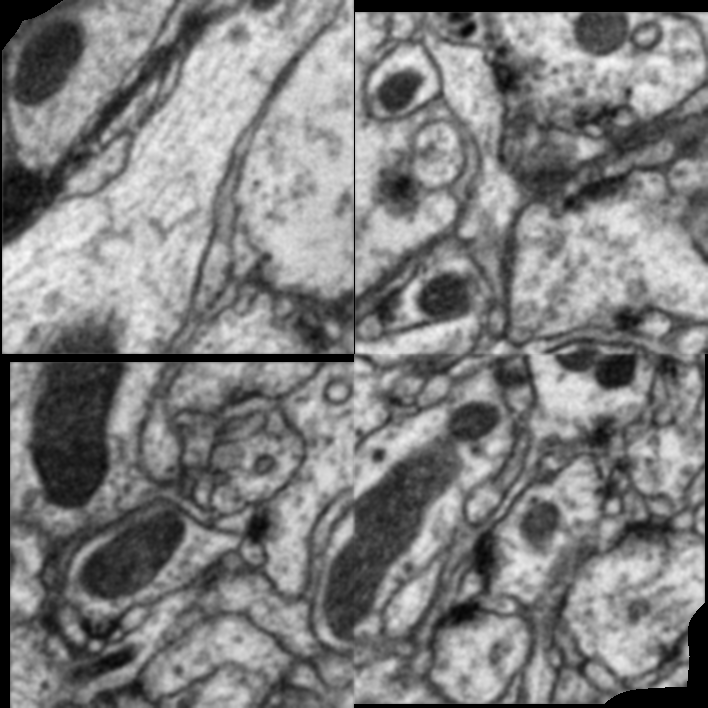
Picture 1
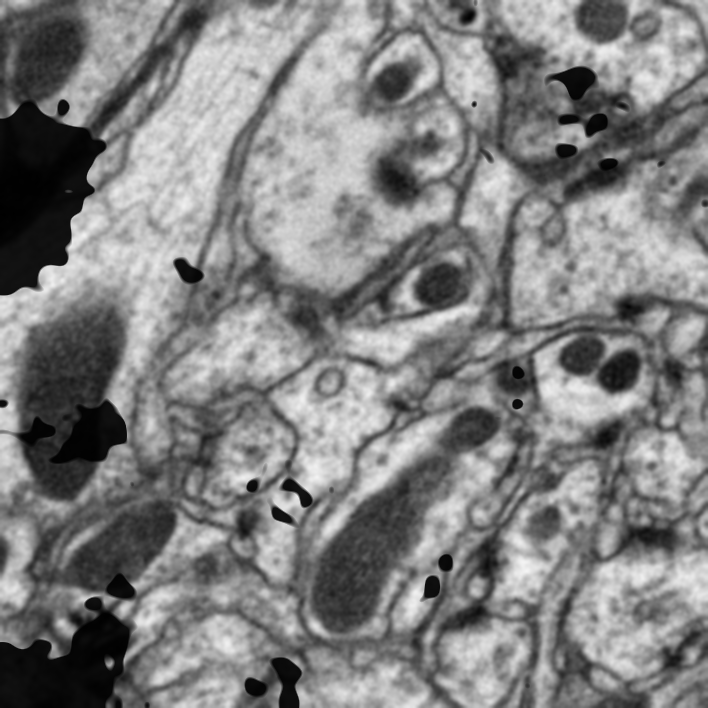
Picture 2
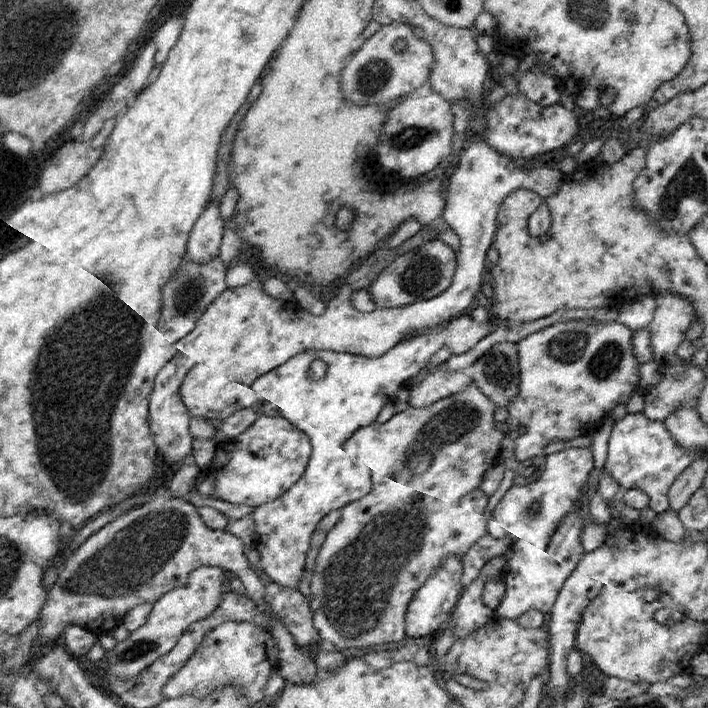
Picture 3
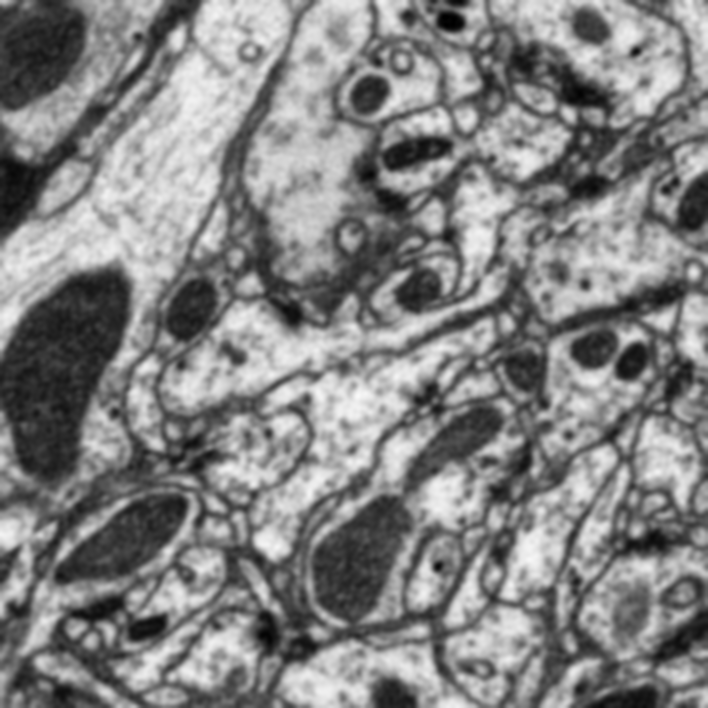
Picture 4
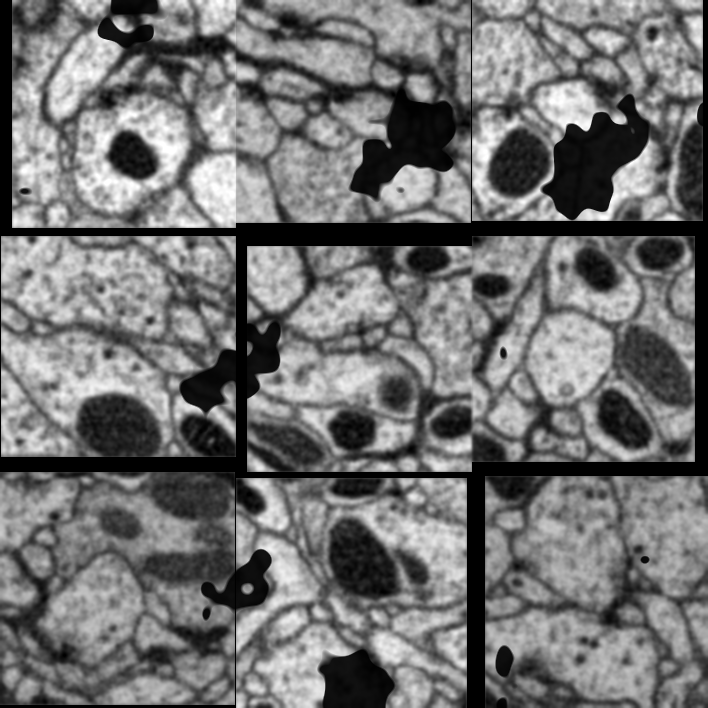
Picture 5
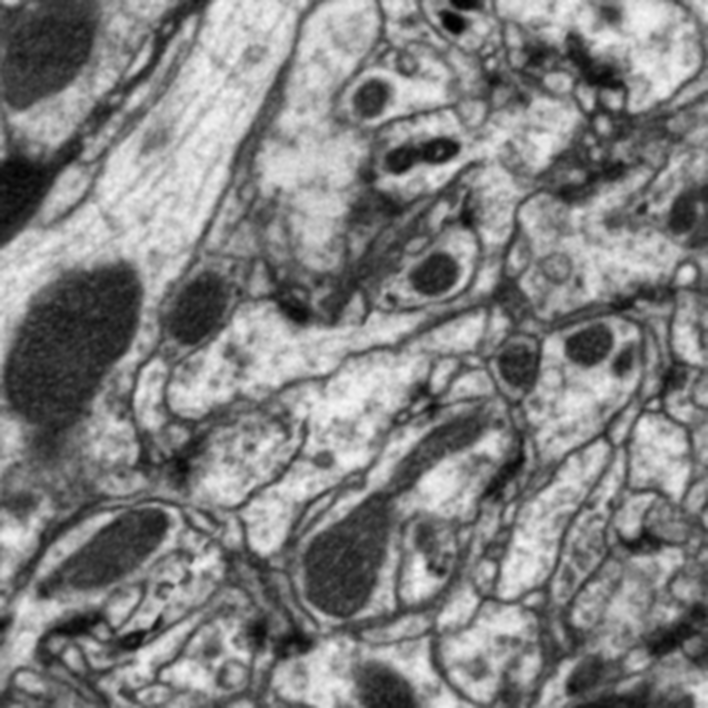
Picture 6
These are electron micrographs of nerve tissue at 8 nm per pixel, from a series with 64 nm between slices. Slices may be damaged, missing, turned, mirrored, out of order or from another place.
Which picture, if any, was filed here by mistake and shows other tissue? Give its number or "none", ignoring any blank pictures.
5

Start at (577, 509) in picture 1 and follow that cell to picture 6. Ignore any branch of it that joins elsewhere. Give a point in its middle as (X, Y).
(532, 555)

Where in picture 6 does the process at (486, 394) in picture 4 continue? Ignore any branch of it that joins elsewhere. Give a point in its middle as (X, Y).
(474, 385)

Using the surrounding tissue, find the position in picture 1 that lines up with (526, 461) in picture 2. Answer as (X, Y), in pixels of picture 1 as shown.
(522, 457)

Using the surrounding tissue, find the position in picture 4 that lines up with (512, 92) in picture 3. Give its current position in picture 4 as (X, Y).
(514, 107)

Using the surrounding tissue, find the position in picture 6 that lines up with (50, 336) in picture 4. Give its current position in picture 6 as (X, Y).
(56, 338)

